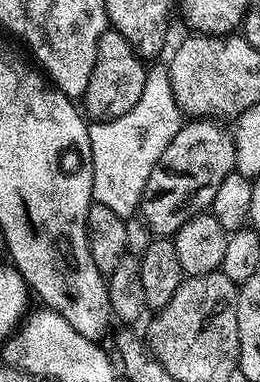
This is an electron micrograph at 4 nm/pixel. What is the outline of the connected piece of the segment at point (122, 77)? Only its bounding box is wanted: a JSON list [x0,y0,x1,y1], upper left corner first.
[82,27,147,122]

